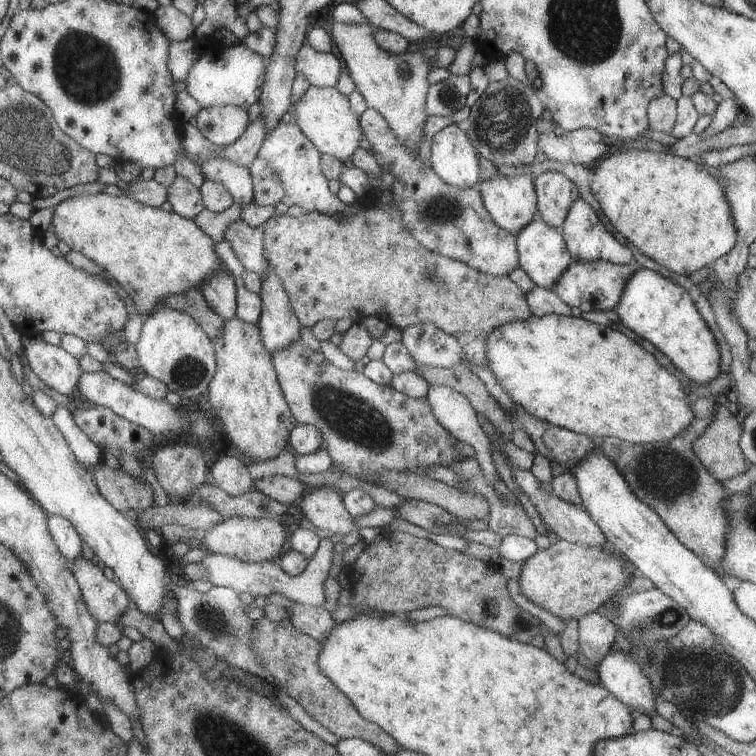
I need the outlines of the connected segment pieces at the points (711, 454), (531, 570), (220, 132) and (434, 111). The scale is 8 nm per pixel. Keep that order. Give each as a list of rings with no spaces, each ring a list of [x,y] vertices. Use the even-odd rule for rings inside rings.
[[[722,402],[715,404],[713,418],[711,418],[709,426],[705,428],[705,432],[692,440],[691,450],[693,450],[695,458],[719,482],[729,480],[729,478],[743,474],[747,470],[745,457],[739,450],[739,436],[741,436],[741,425],[739,426],[739,422],[735,419],[734,409],[727,403]]]
[[[557,539],[545,549],[537,549],[533,556],[529,556],[523,562],[523,568],[517,578],[517,591],[521,593],[531,603],[551,612],[561,620],[578,619],[587,613],[598,611],[615,592],[623,586],[628,586],[631,577],[625,570],[625,562],[611,552],[605,552],[601,548],[589,548],[577,543],[568,543]]]
[[[241,106],[202,107],[196,115],[201,132],[217,146],[237,142],[250,125],[249,111]]]
[[[449,75],[442,82],[430,84],[424,102],[427,116],[450,117],[457,109],[463,108],[469,92],[469,76]]]

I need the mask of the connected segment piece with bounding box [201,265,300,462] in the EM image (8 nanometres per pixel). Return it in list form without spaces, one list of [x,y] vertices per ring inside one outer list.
[[[226,265],[217,268],[217,274],[209,276],[201,288],[213,310],[226,319],[223,334],[212,338],[218,370],[206,398],[240,452],[255,462],[277,458],[287,448],[292,430],[300,422],[285,398],[273,355],[264,344],[260,325],[247,323],[237,316],[238,286],[233,272]]]

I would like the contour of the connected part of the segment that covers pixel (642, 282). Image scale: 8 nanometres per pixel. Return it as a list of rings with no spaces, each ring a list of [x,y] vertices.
[[[638,266],[625,282],[614,312],[623,326],[653,344],[691,383],[705,386],[720,372],[719,352],[711,330],[693,303],[683,287]]]

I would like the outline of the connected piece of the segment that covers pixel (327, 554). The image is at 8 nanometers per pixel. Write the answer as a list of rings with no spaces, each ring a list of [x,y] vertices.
[[[330,535],[322,539],[317,554],[309,561],[307,570],[301,575],[291,576],[287,574],[276,560],[274,561],[244,561],[229,555],[209,552],[203,558],[203,569],[206,571],[208,580],[215,587],[227,587],[245,594],[256,596],[269,596],[269,594],[281,594],[294,602],[305,606],[325,606],[327,592],[325,592],[325,580],[329,578],[329,570],[333,566],[333,545]]]

